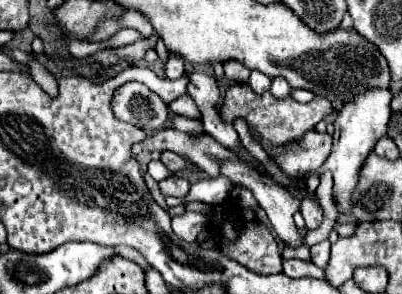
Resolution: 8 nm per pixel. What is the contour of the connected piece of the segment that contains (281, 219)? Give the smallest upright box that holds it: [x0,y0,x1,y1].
[222,162,304,248]

